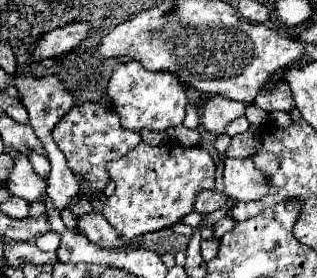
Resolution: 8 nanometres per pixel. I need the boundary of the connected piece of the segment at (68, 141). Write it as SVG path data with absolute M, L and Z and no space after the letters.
M85 102L81 106L75 106L69 114L61 118L61 122L55 126L55 132L57 132L57 144L65 152L69 168L73 170L73 174L81 184L81 194L87 196L89 200L99 198L105 186L109 184L109 174L105 168L107 162L125 156L141 142L139 132L125 130L115 112L99 102Z

